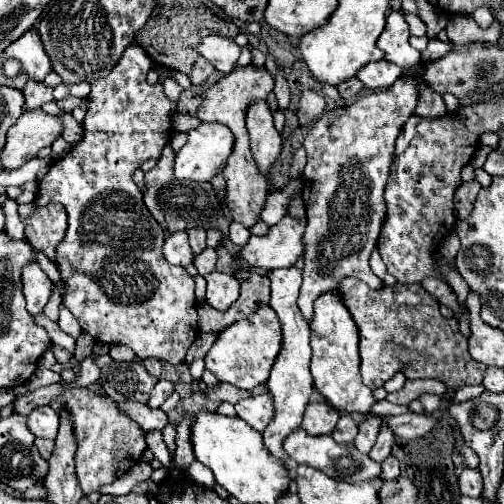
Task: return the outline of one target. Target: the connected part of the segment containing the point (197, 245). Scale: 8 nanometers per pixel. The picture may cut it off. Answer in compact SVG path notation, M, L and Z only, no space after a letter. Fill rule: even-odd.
M189 227L185 229L189 235L189 245L193 249L193 255L199 255L207 245L205 245L205 229L201 227Z

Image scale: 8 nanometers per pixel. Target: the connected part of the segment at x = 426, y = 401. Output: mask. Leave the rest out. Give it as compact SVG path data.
M421 395L419 401L423 403L423 409L425 409L427 413L431 413L431 411L437 411L437 409L441 407L443 395Z

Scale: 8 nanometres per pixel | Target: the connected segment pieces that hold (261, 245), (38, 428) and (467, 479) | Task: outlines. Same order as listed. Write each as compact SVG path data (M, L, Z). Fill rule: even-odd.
M285 215L277 225L269 227L267 235L251 235L251 239L239 249L237 257L243 259L247 267L261 267L265 271L295 265L303 255L303 233L305 223Z
M49 405L37 407L27 417L27 427L35 437L55 439L57 437L57 429L59 429L59 415Z
M465 469L459 475L459 487L461 487L461 493L467 497L481 497L483 481L481 481L479 469Z

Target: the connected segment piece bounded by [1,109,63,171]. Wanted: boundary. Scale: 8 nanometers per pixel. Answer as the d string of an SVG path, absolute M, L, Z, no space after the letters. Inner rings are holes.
M41 109L25 111L7 133L5 149L1 151L3 167L17 169L37 155L39 149L51 147L63 133L63 121L57 115L47 115Z

